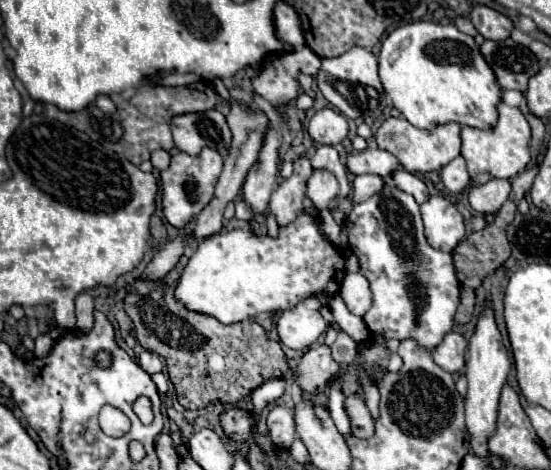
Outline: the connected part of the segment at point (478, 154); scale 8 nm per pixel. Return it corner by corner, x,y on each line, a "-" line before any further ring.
499,103
499,123
489,129
473,129
473,127
461,127
461,157
467,163
469,171
477,173
489,173
493,179
511,179
525,171
529,163
529,139
531,139
531,127
523,113
517,107
509,107
505,103

